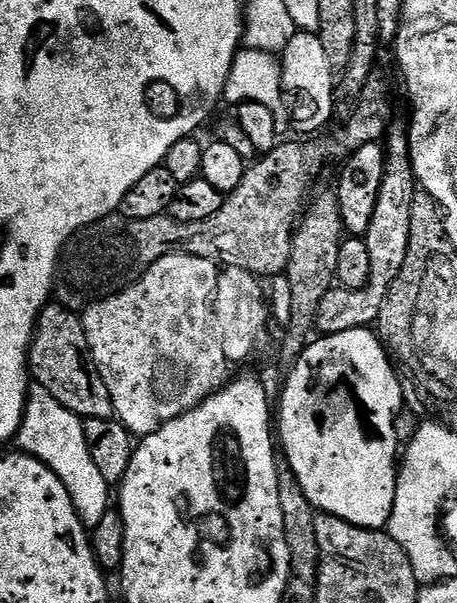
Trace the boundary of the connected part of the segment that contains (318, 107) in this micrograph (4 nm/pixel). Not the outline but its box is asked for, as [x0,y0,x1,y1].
[282,32,334,136]

